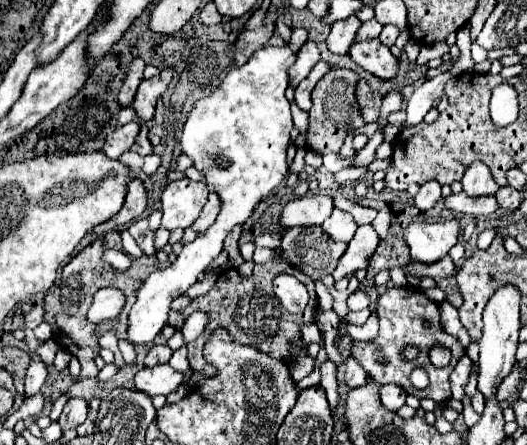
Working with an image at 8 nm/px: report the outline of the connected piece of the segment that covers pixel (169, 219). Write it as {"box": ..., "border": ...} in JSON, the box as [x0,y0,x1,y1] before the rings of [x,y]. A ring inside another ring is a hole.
{"box":[161,179,209,231],"border":[[[179,179],[171,181],[163,195],[161,195],[161,227],[173,231],[173,229],[187,229],[203,209],[205,201],[209,197],[209,191],[205,183],[191,181],[191,179]]]}

